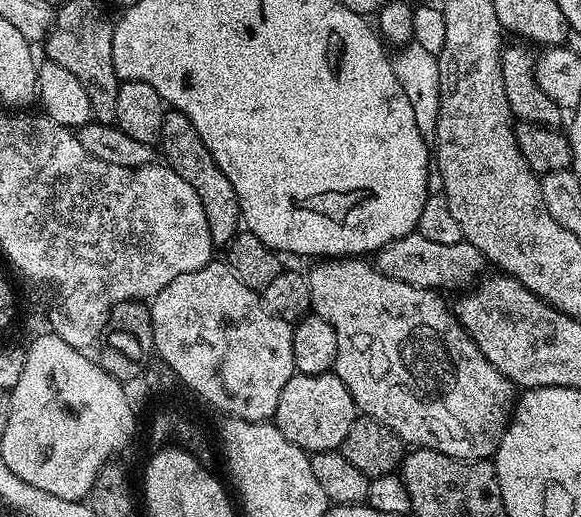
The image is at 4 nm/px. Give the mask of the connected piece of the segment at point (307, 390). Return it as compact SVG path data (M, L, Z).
M296 372L295 376L285 383L285 391L281 391L281 399L277 399L277 411L273 423L297 447L306 449L308 454L327 453L330 449L338 450L342 446L345 435L349 435L349 427L353 427L357 410L353 403L353 395L349 395L349 387L341 383L334 373L319 373L316 377Z

